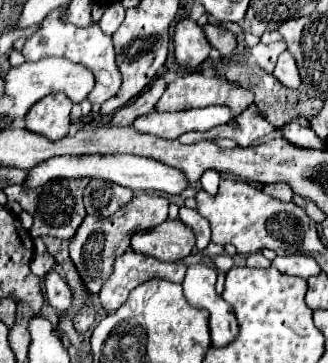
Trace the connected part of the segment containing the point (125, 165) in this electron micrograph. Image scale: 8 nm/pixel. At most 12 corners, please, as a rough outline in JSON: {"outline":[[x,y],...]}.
{"outline":[[63,155],[27,171],[25,189],[53,179],[103,179],[179,195],[183,173],[137,155]]}

